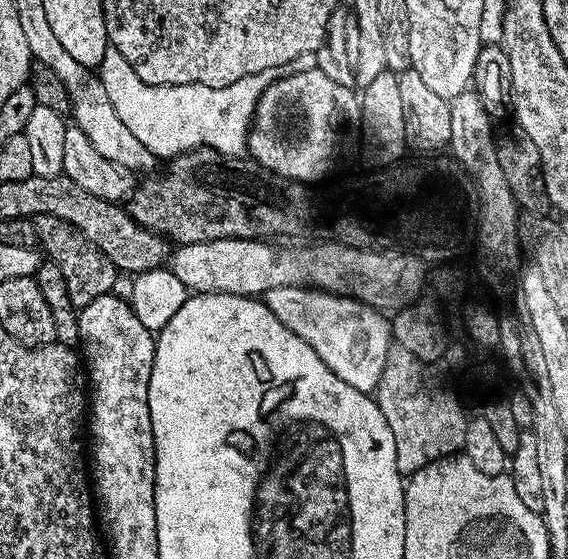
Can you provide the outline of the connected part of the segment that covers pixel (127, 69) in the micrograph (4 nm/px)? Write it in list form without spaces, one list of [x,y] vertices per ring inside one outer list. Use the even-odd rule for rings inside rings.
[[[111,48],[106,52],[106,56],[100,59],[98,73],[100,82],[106,88],[106,96],[110,96],[110,104],[118,120],[122,120],[122,124],[126,124],[126,128],[130,128],[130,132],[134,132],[134,136],[138,136],[138,140],[142,140],[142,144],[146,144],[146,148],[150,148],[150,152],[160,160],[171,160],[188,150],[201,148],[217,150],[218,153],[231,158],[245,157],[248,154],[248,130],[252,127],[258,100],[264,89],[278,77],[277,71],[263,70],[254,72],[254,76],[242,76],[242,80],[234,80],[234,84],[222,88],[151,86],[138,77],[132,65],[126,60],[126,56],[122,56],[122,52]]]

